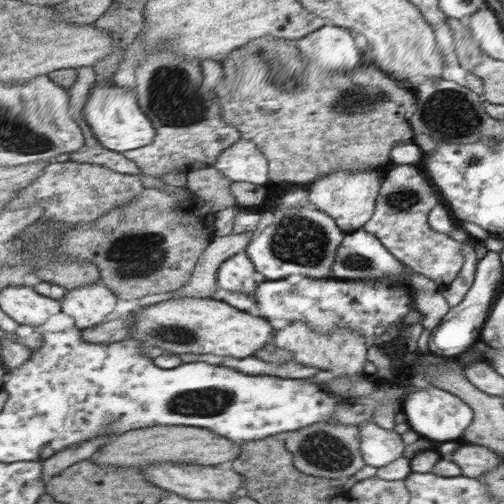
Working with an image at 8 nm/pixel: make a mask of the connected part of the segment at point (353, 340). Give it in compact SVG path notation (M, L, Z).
M300 321L289 323L282 330L277 331L274 344L283 350L292 352L292 360L307 368L319 368L319 370L327 370L327 372L343 370L343 376L347 377L359 377L359 374L363 372L365 352L367 352L363 337L358 333L347 330L334 334L317 333L310 328L310 325Z

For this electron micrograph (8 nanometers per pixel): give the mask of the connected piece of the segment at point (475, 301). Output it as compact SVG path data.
M486 251L485 256L476 261L474 279L462 302L449 307L442 322L430 332L429 340L427 340L429 352L443 357L455 358L479 339L483 322L486 320L488 310L498 293L501 280L503 280L501 272L503 272L501 261L496 252Z

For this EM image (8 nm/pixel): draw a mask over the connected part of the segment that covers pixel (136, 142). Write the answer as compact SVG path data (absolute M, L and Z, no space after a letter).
M96 81L91 91L91 98L83 109L83 116L93 130L93 134L97 136L97 140L101 140L105 148L115 152L121 153L125 150L143 148L151 144L155 138L155 128L151 120L139 108L137 91L134 86L117 86L113 83L105 83L105 81Z

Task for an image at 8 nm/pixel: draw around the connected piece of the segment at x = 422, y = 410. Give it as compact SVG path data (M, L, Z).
M431 384L425 385L416 392L411 392L400 405L400 410L405 414L409 429L421 434L423 438L437 440L437 442L449 442L449 440L459 438L474 418L473 409L461 398Z

